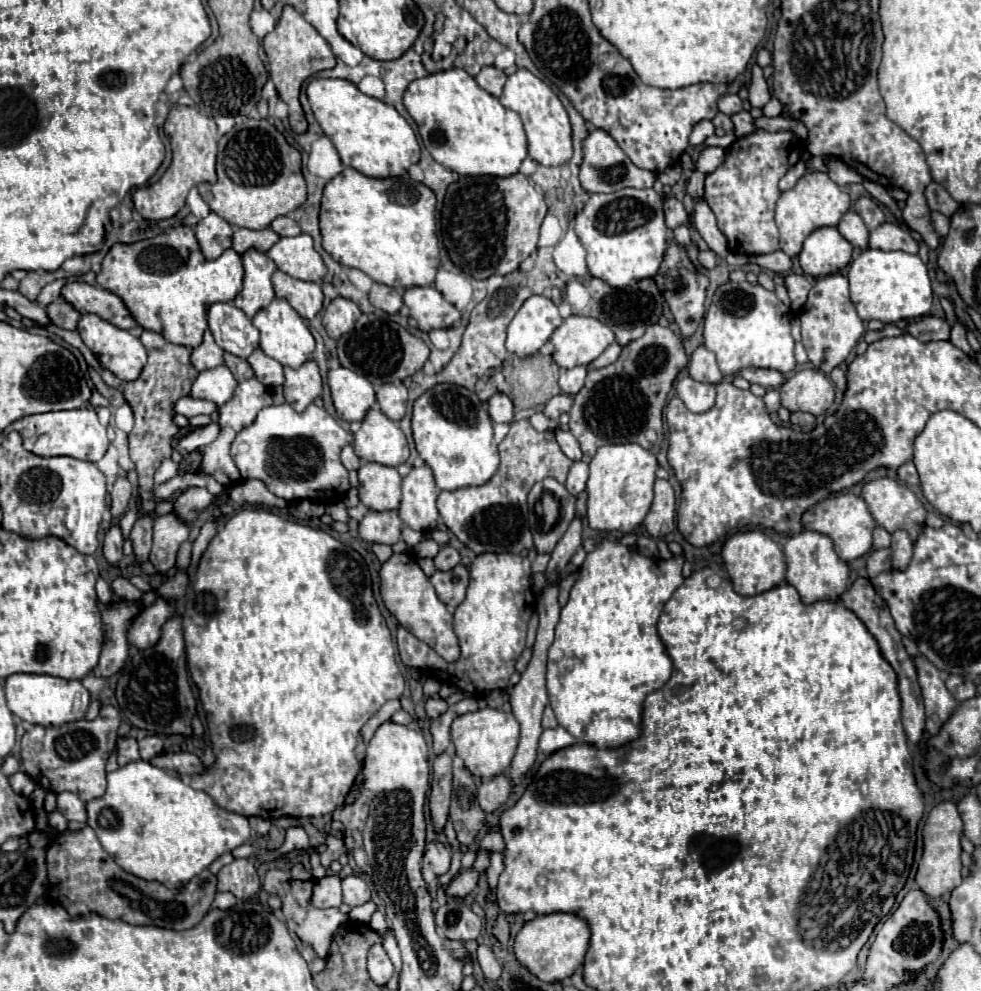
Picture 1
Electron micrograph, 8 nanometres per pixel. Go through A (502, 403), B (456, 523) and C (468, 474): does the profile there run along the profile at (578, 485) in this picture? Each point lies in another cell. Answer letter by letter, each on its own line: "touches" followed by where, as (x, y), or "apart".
A: apart
B: touches (567, 472)
C: apart

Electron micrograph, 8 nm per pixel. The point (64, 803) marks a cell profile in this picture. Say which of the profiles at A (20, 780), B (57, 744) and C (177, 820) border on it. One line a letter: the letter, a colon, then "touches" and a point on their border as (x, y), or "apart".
A: apart
B: touches (75, 793)
C: touches (86, 814)

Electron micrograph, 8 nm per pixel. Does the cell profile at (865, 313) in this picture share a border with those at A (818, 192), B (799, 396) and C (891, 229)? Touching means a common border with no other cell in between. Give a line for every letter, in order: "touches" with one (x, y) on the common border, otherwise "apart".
A: apart
B: apart
C: touches (892, 250)

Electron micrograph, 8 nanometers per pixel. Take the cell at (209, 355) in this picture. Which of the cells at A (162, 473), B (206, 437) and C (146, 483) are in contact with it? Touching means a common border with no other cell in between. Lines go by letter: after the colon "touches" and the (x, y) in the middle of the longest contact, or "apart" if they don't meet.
A: apart
B: apart
C: touches (191, 362)

